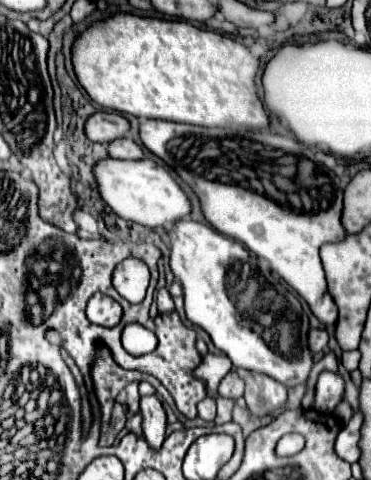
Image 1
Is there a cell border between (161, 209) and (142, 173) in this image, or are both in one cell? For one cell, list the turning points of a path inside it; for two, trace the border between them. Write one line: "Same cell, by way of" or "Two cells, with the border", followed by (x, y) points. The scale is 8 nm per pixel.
Same cell, by way of (148, 195)

